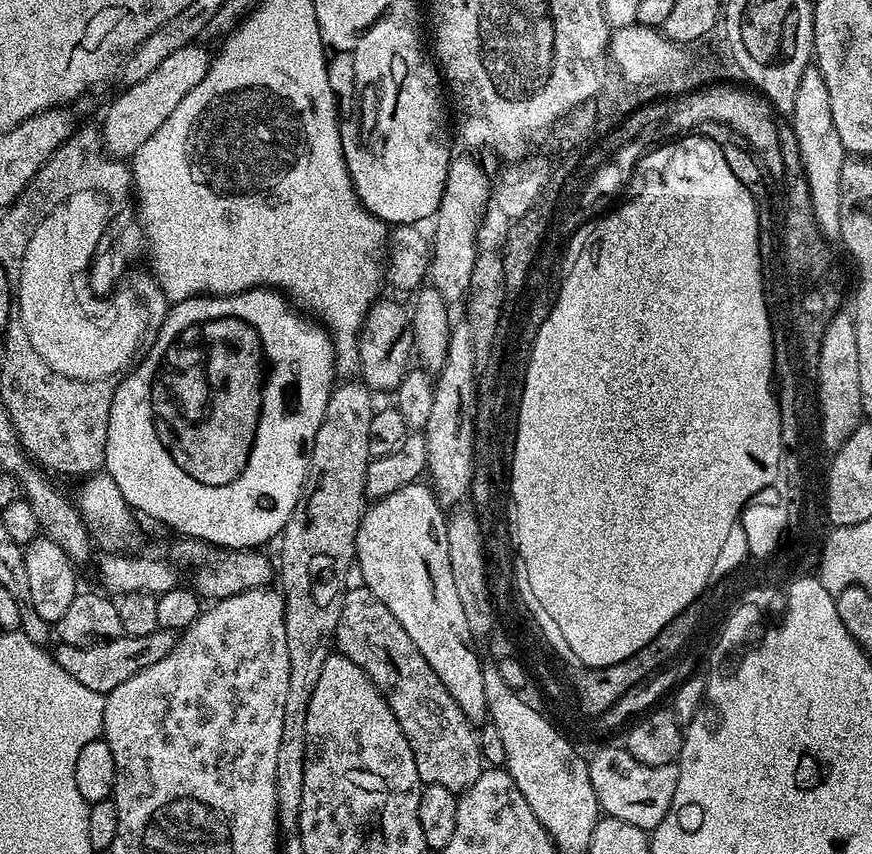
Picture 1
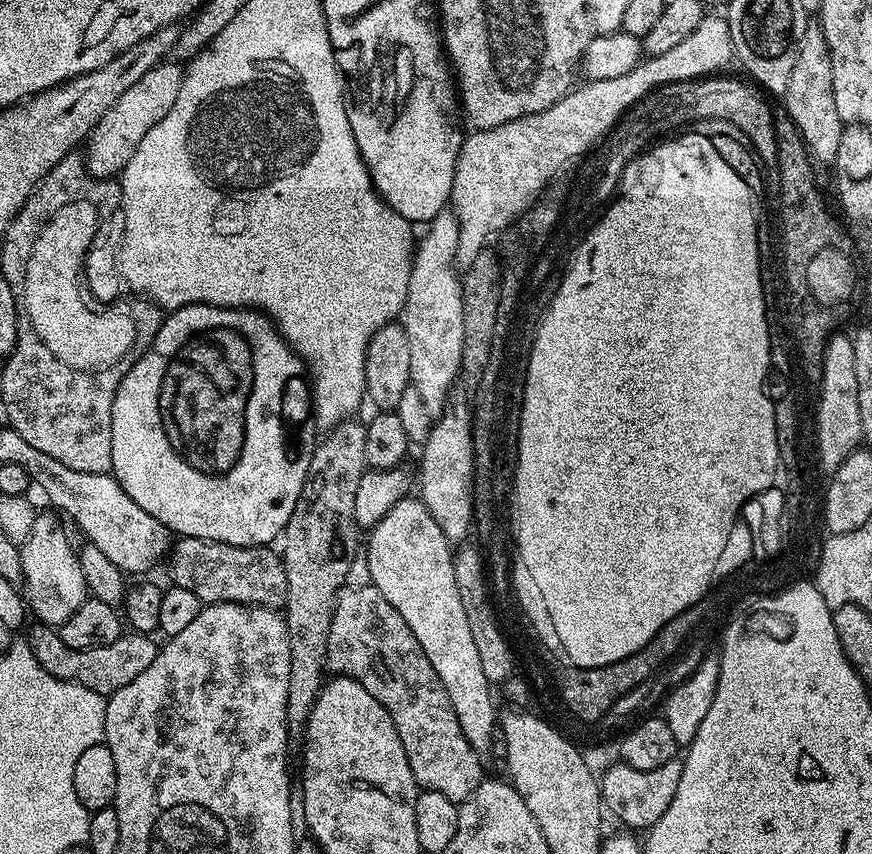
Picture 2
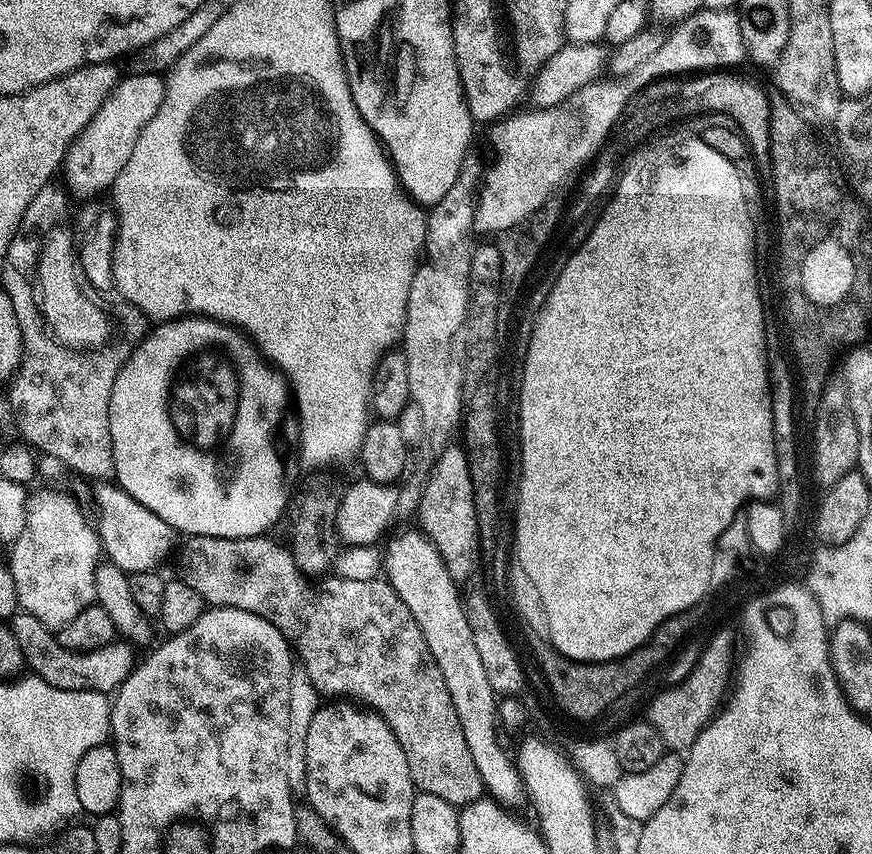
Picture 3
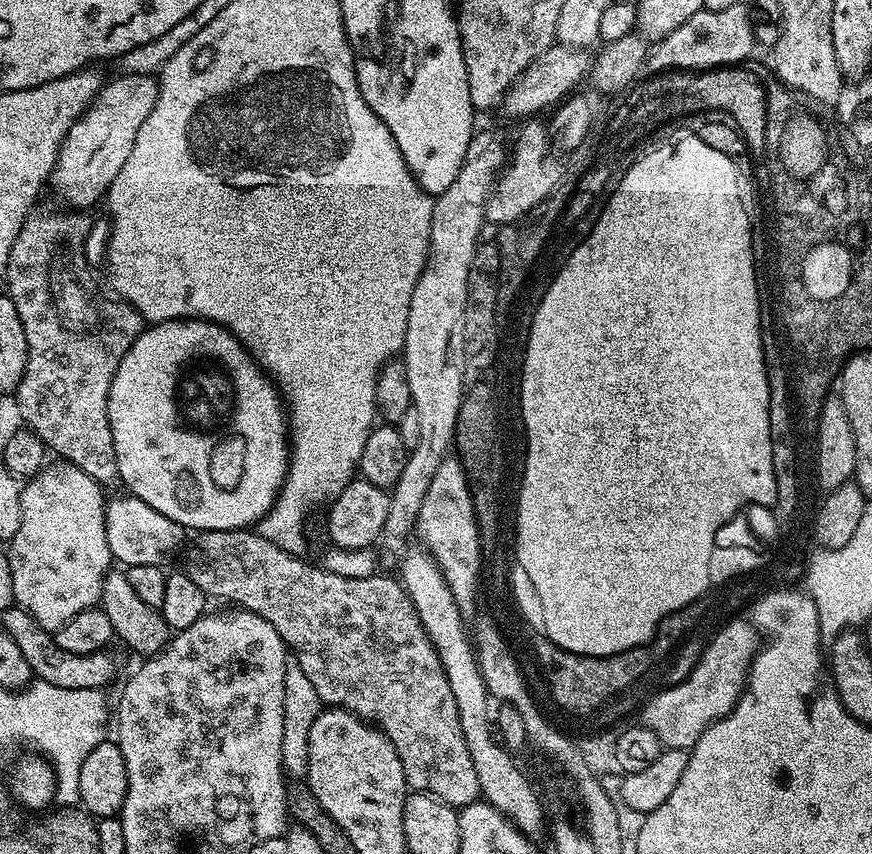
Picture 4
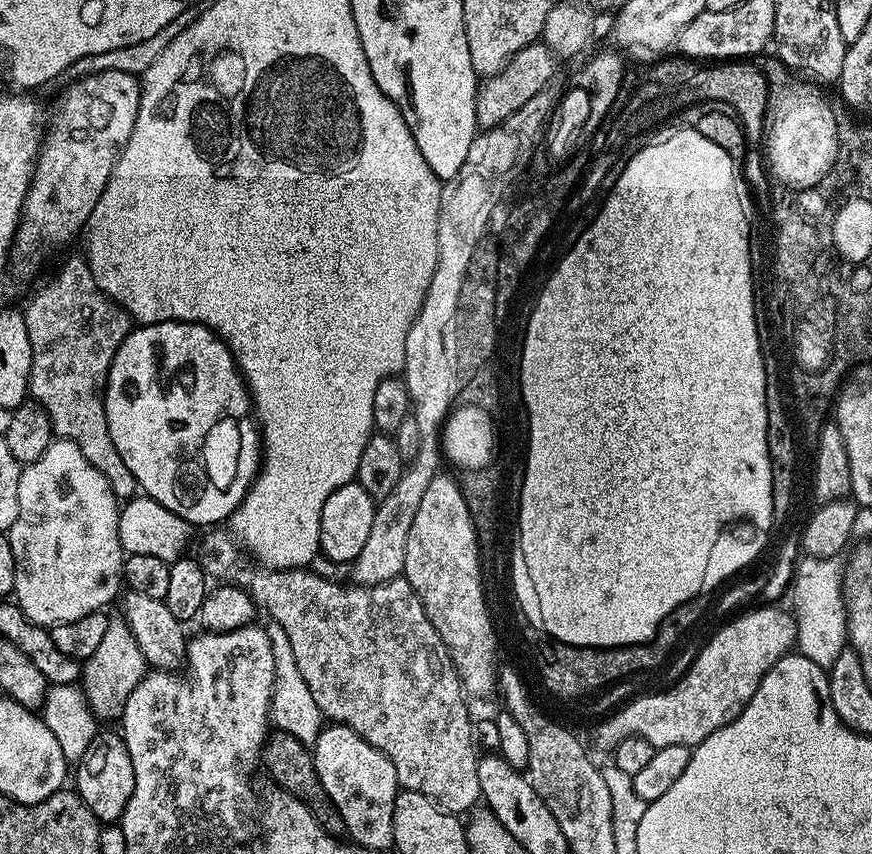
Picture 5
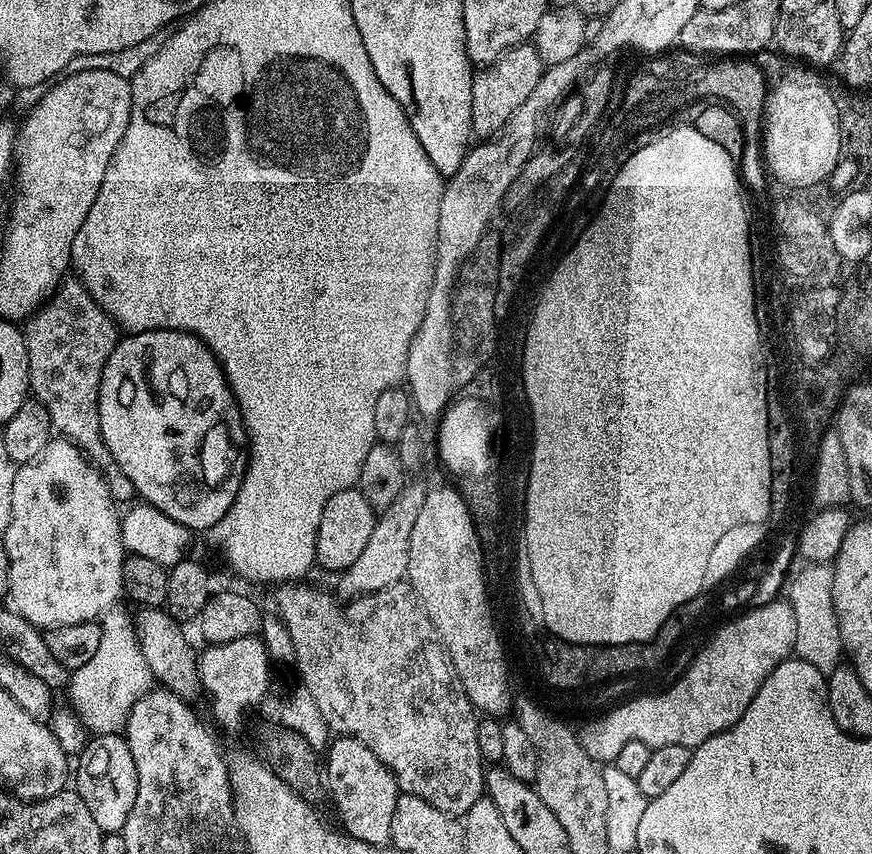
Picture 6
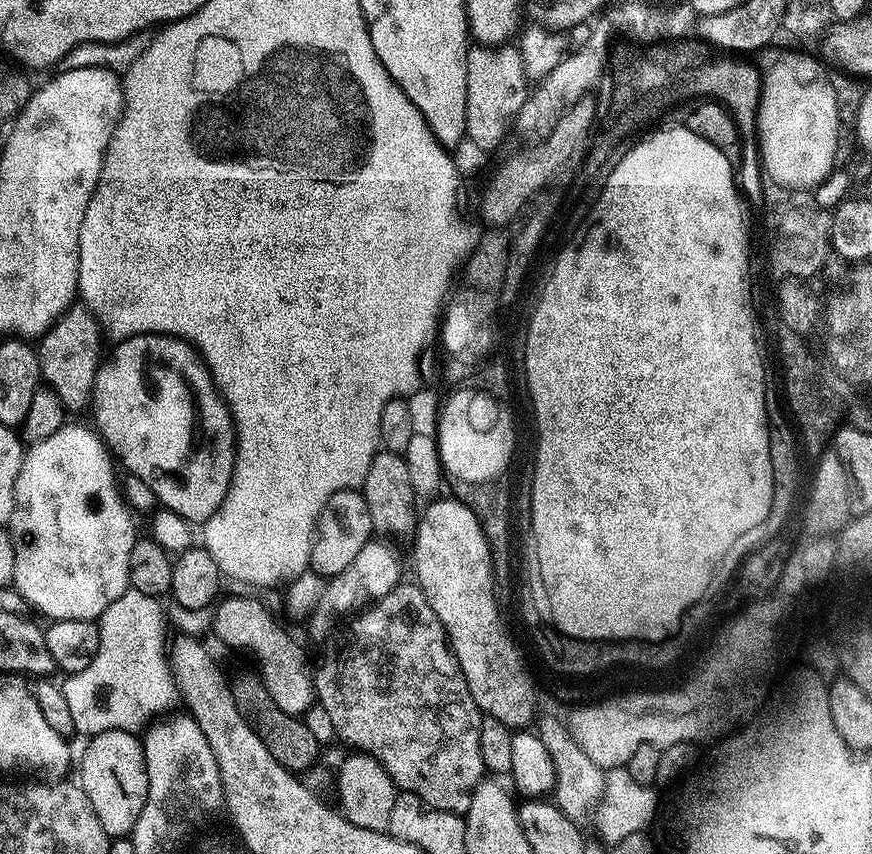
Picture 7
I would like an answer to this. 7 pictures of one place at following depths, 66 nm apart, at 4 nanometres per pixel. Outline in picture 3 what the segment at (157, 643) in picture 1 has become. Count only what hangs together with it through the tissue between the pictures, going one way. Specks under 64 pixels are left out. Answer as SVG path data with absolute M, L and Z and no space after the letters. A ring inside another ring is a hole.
M23 610L12 617L10 625L13 636L17 639L21 653L24 655L24 664L27 667L32 667L29 669L38 678L42 678L58 690L115 693L120 684L126 682L126 678L138 663L137 649L128 642L113 642L89 652L66 650L66 646L62 646L62 642L58 642L56 632L53 629L38 622L38 618L34 618L34 614Z

